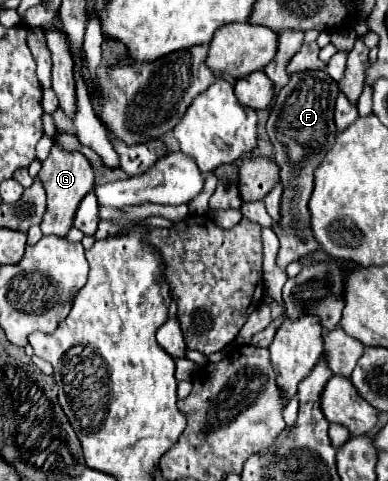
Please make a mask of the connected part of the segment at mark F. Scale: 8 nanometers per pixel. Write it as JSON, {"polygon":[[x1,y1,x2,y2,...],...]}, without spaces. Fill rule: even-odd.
{"polygon":[[297,71,291,75,289,83,279,91,271,107,271,115,267,121,267,135,273,143,275,161,281,167,281,185,283,185,283,199,281,199,283,219,279,227,273,227,273,231,281,241,277,267,281,267,283,271,287,269,289,263,319,249,311,231,311,217,307,203,313,191,313,171,337,137,337,129,333,123,333,107,337,93,339,87,327,75,327,71]]}

